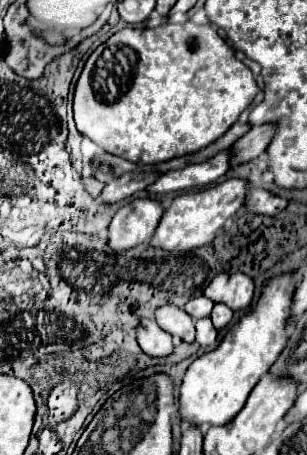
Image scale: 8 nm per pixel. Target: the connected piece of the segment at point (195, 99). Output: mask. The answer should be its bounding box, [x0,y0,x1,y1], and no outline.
[73,22,259,164]

